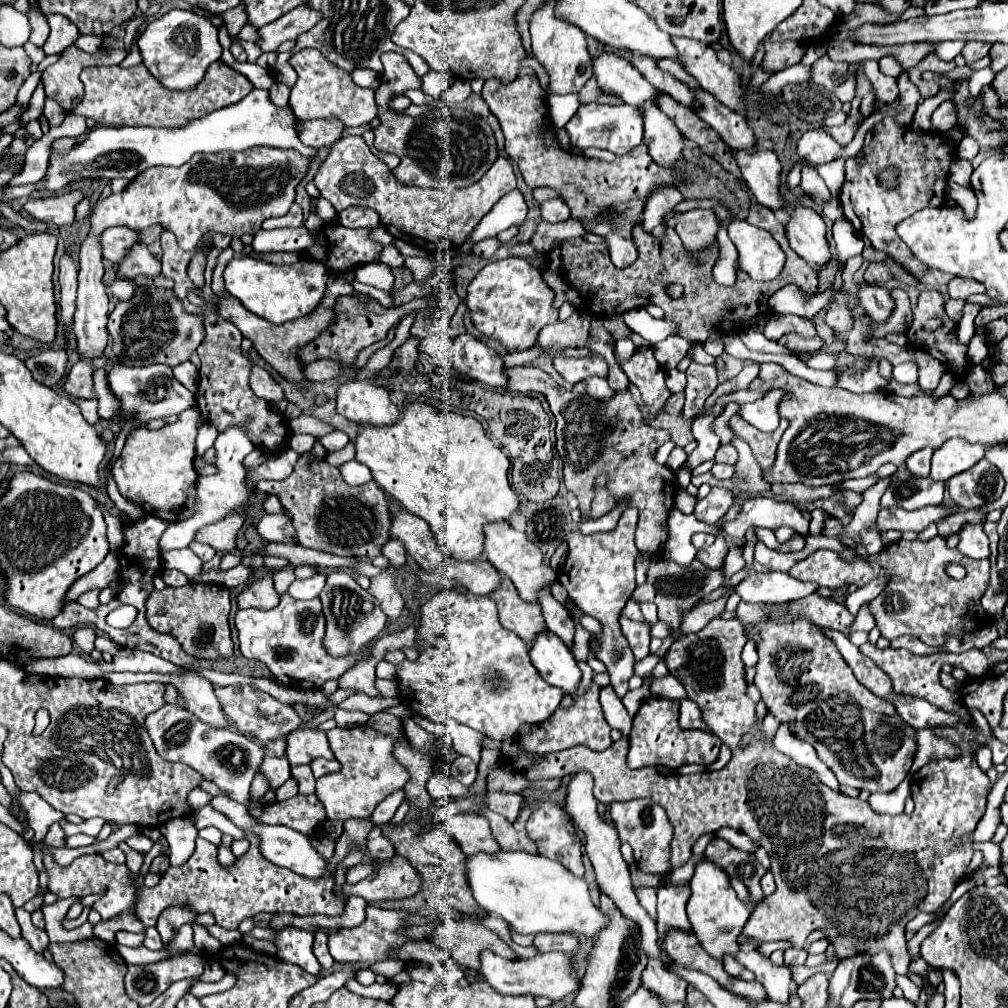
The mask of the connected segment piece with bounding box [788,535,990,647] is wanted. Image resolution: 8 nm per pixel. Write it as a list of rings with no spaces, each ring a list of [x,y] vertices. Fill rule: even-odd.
[[[936,535],[930,541],[900,541],[884,547],[876,555],[868,555],[866,559],[856,555],[852,561],[842,559],[834,551],[818,549],[806,559],[794,563],[788,575],[804,583],[818,583],[830,589],[838,589],[850,583],[856,587],[864,587],[872,579],[886,577],[888,585],[884,587],[884,591],[868,603],[880,635],[890,641],[902,635],[912,635],[926,645],[940,647],[946,641],[946,633],[960,635],[966,631],[964,617],[968,613],[968,607],[978,603],[978,599],[982,597],[988,581],[988,571],[988,559],[970,559],[958,553],[958,549],[948,549],[944,537]],[[950,563],[962,565],[966,569],[966,577],[960,581],[952,579],[946,573],[946,565]]]

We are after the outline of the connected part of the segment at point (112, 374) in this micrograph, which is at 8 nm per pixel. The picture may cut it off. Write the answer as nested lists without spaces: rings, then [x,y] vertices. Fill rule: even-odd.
[[[116,365],[108,369],[108,383],[116,397],[122,399],[120,415],[130,415],[146,423],[148,419],[160,419],[178,415],[194,405],[194,393],[188,391],[172,373],[170,365],[148,365],[148,367],[124,367]]]

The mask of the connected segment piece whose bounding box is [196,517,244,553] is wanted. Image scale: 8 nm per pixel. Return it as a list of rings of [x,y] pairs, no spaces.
[[[226,517],[226,521],[220,521],[218,525],[208,525],[206,529],[200,529],[196,541],[206,543],[216,551],[232,551],[236,547],[236,533],[242,523],[242,517]]]

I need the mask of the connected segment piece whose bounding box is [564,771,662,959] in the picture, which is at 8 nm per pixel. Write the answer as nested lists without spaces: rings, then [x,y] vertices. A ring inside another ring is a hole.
[[[578,771],[574,775],[570,775],[570,781],[566,785],[566,813],[570,815],[572,823],[576,825],[576,829],[580,829],[586,837],[586,855],[594,867],[594,875],[596,875],[596,883],[600,887],[600,893],[608,895],[614,905],[620,909],[622,917],[634,921],[634,925],[638,927],[640,933],[640,945],[642,951],[646,953],[648,959],[662,959],[662,949],[658,945],[658,929],[654,919],[646,913],[646,909],[638,903],[638,897],[634,895],[632,883],[630,883],[630,873],[628,873],[628,865],[620,855],[620,841],[618,841],[618,833],[614,827],[610,827],[598,813],[598,801],[592,793],[594,789],[594,779],[588,771]]]

